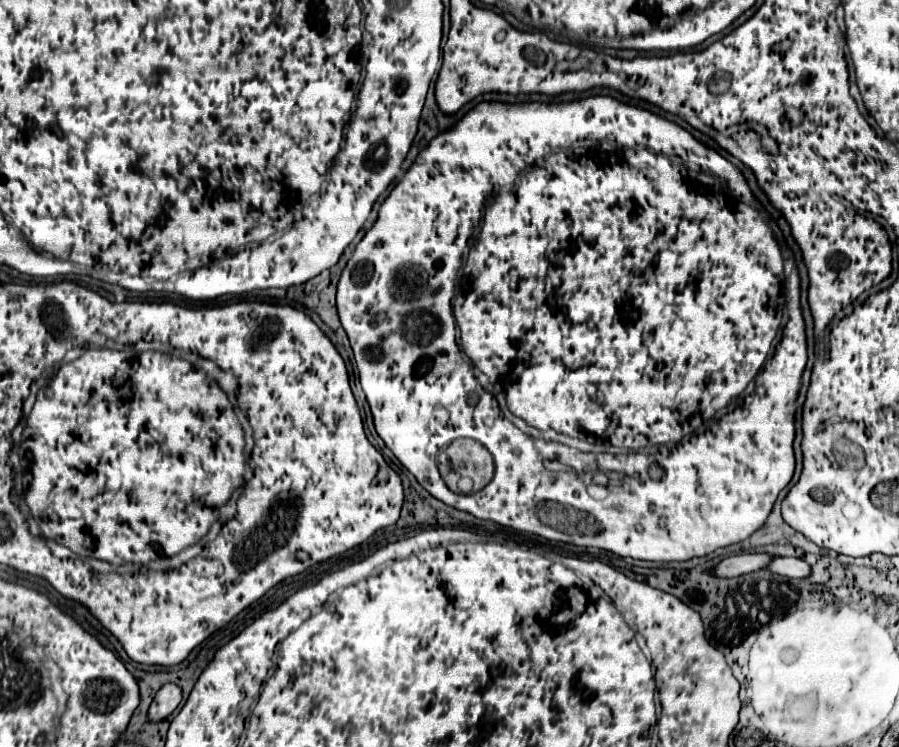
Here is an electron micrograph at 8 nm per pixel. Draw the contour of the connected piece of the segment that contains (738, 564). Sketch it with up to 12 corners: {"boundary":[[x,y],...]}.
{"boundary":[[773,554],[729,556],[715,568],[723,578],[767,568]]}

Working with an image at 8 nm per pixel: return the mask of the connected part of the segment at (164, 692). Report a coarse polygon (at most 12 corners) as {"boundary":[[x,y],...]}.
{"boundary":[[165,684],[149,706],[149,722],[165,720],[181,702],[181,688]]}

